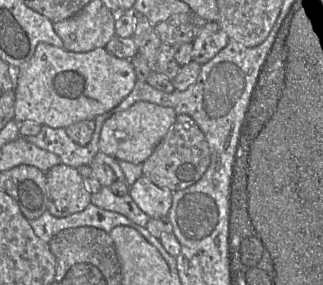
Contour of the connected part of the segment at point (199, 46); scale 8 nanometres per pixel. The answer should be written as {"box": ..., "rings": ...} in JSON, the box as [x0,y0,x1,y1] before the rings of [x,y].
{"box":[193,22,229,65],"rings":[[[207,22],[193,41],[193,61],[201,65],[208,62],[228,44],[229,40],[217,22]]]}

